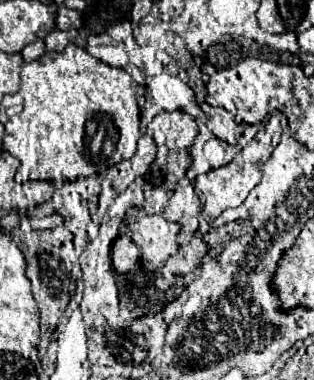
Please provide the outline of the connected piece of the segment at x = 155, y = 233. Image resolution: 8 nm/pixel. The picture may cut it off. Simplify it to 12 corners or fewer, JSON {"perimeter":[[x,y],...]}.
{"perimeter":[[162,215],[132,223],[142,265],[158,271],[178,249],[178,225]]}

